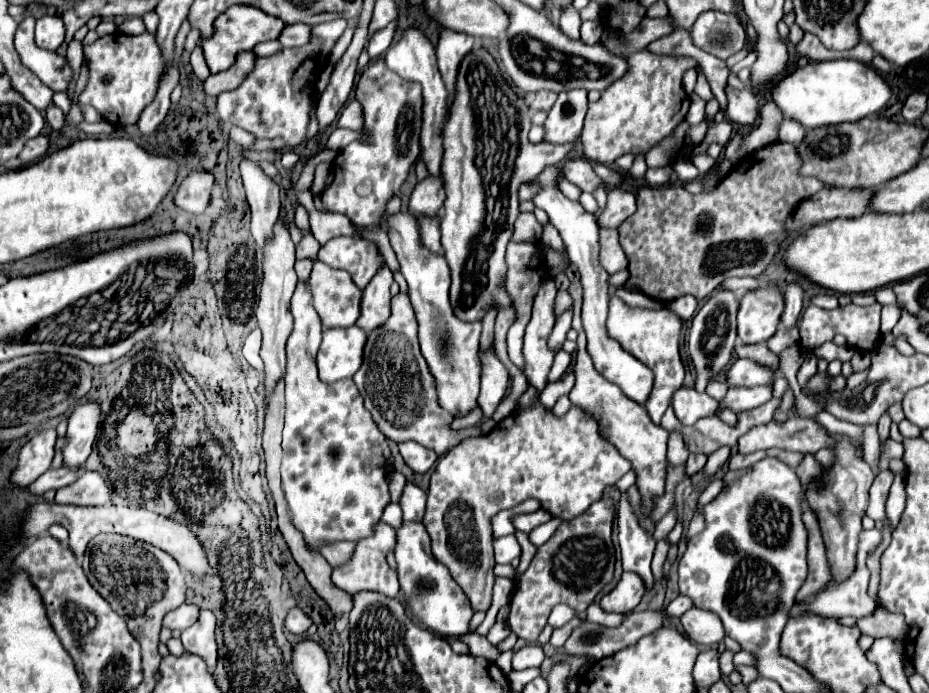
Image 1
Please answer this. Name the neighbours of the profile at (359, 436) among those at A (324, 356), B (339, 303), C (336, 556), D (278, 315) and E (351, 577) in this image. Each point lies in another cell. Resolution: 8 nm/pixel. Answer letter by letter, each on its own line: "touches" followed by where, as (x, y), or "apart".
A: touches (317, 368)
B: touches (314, 305)
C: touches (335, 542)
D: touches (291, 330)
E: touches (372, 531)

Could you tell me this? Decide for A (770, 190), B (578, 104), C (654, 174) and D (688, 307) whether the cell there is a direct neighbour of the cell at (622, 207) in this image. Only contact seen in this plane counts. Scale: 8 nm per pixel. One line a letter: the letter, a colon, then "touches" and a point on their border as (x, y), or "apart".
A: touches (631, 214)
B: apart
C: apart
D: apart

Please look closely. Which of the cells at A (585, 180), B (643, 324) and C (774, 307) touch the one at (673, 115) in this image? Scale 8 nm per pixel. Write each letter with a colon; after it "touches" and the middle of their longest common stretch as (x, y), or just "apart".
A: touches (585, 158)
B: apart
C: apart

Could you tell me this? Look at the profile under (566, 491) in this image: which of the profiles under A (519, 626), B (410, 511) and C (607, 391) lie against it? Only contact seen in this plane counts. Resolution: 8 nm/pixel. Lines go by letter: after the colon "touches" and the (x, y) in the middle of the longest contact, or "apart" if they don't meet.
A: touches (583, 512)
B: touches (425, 506)
C: touches (602, 435)

